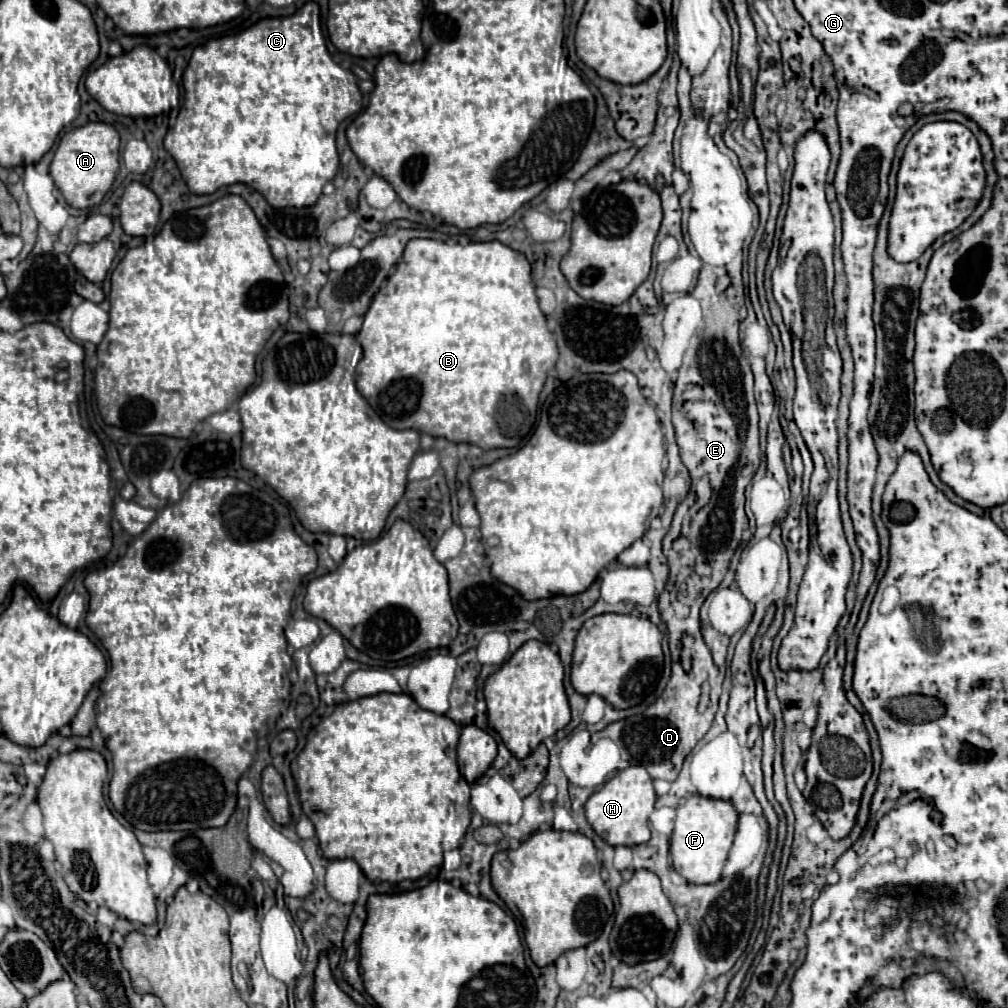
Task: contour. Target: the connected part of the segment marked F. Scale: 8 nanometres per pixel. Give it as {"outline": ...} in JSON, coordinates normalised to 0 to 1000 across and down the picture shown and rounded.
{"outline":[[[686,789],[678,799],[672,801],[670,822],[666,828],[666,852],[668,862],[684,876],[709,876],[715,870],[721,846],[725,842],[731,822],[731,805],[723,795],[701,793]]]}

